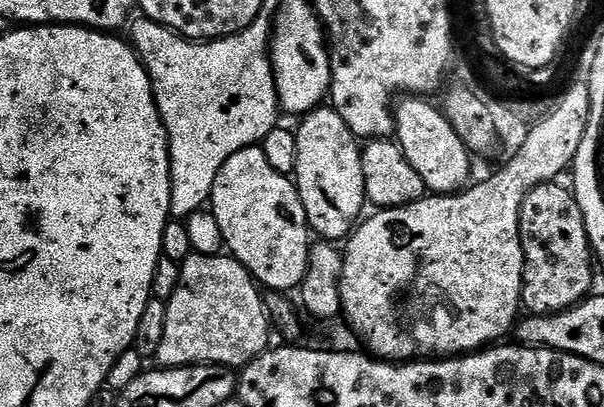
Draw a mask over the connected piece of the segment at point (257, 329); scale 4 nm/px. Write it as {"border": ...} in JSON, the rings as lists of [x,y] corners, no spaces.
{"border":[[[192,252],[181,262],[179,286],[166,302],[165,336],[154,360],[162,368],[178,369],[189,365],[242,367],[257,359],[267,352],[267,340],[273,337],[271,318],[259,292],[251,272],[234,257]]]}

